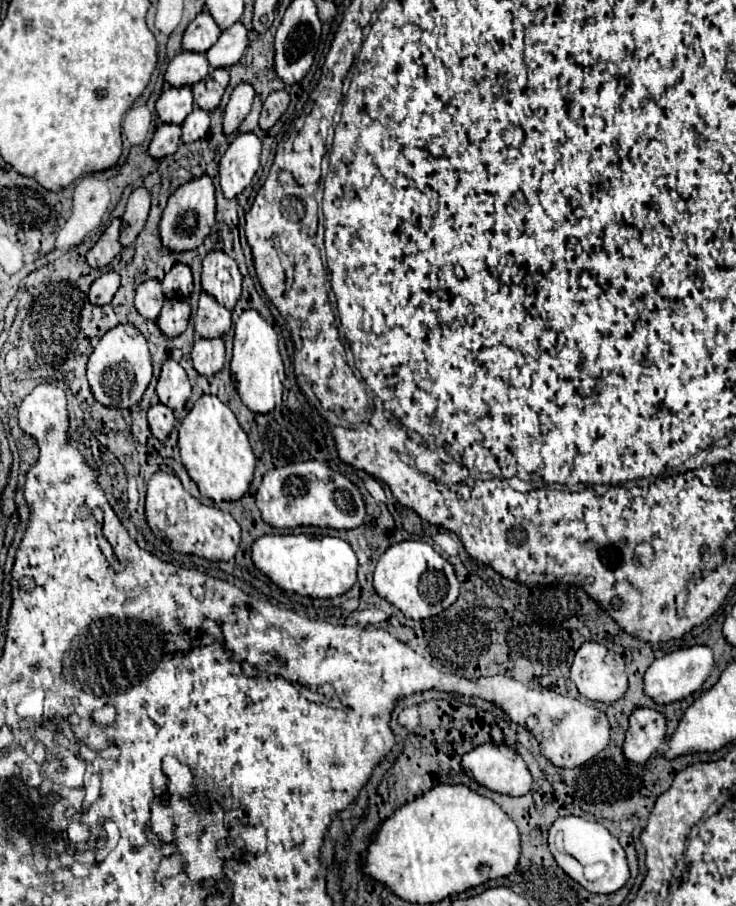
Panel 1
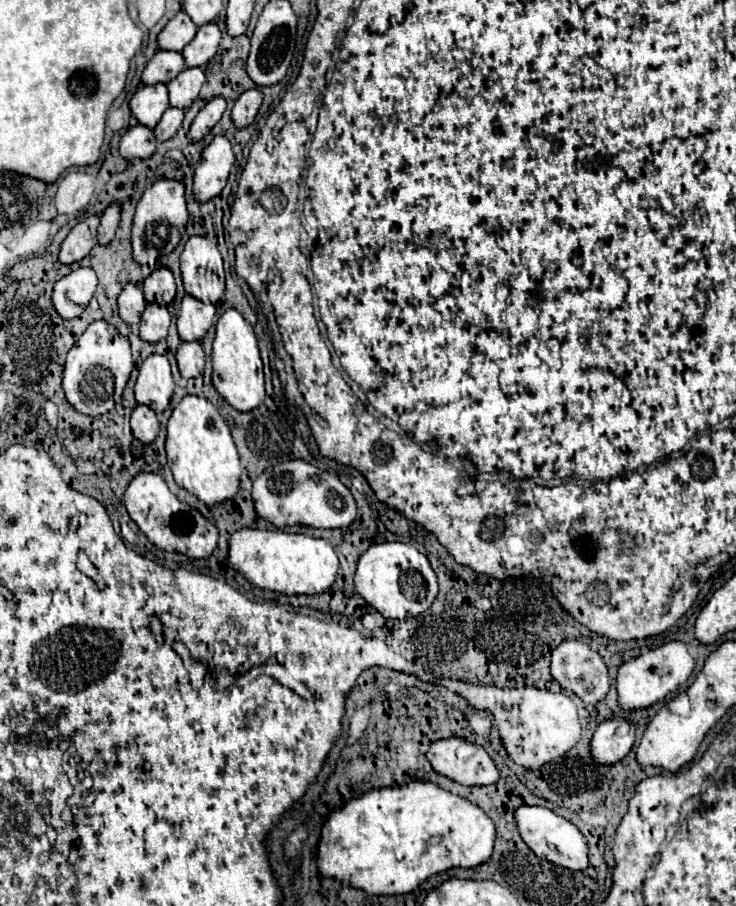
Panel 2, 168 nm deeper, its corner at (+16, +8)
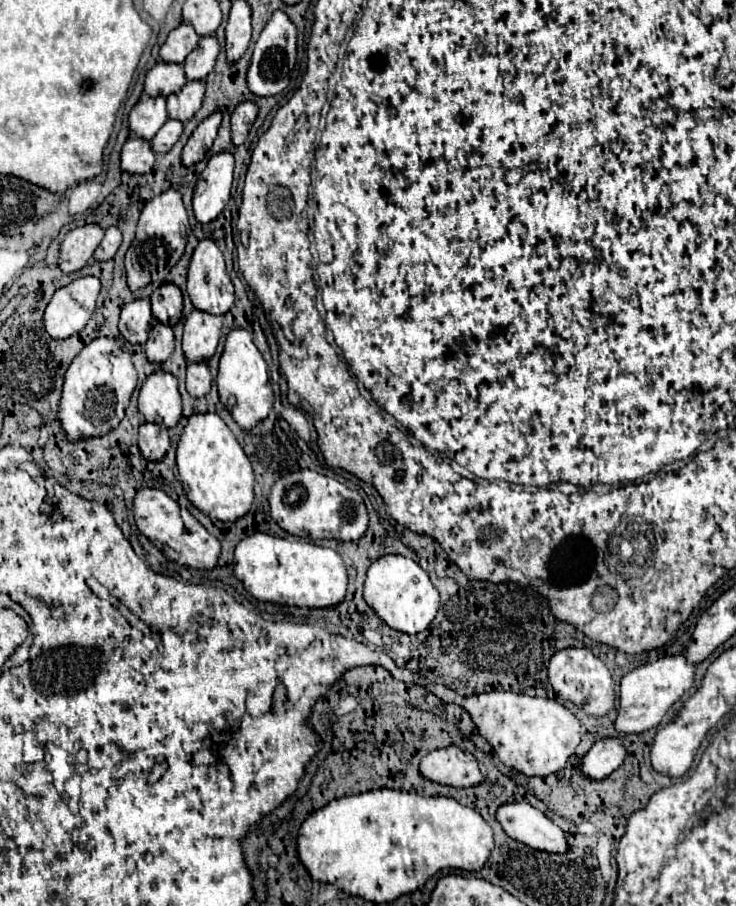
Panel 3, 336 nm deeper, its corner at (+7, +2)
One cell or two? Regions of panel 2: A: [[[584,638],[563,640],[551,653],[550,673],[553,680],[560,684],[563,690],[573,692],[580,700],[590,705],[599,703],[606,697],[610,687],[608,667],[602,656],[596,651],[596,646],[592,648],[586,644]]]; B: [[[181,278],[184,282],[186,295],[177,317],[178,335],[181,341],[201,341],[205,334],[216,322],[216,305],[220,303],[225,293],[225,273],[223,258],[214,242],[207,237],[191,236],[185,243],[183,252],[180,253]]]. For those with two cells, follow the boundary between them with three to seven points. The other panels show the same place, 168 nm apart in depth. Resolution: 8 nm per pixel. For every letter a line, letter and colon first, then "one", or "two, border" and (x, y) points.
A: one
B: two, border (186, 294), (188, 293), (201, 301), (211, 302), (215, 305)

